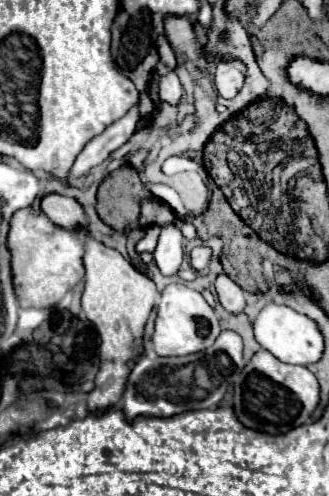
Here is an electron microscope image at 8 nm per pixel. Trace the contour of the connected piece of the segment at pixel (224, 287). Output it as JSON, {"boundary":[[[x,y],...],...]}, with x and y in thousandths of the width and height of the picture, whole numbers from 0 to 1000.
{"boundary":[[[687,550],[657,558],[650,579],[657,579],[663,603],[669,603],[669,611],[675,611],[675,619],[687,627],[699,627],[699,631],[736,631],[742,627],[742,619],[748,619],[748,595]]]}

